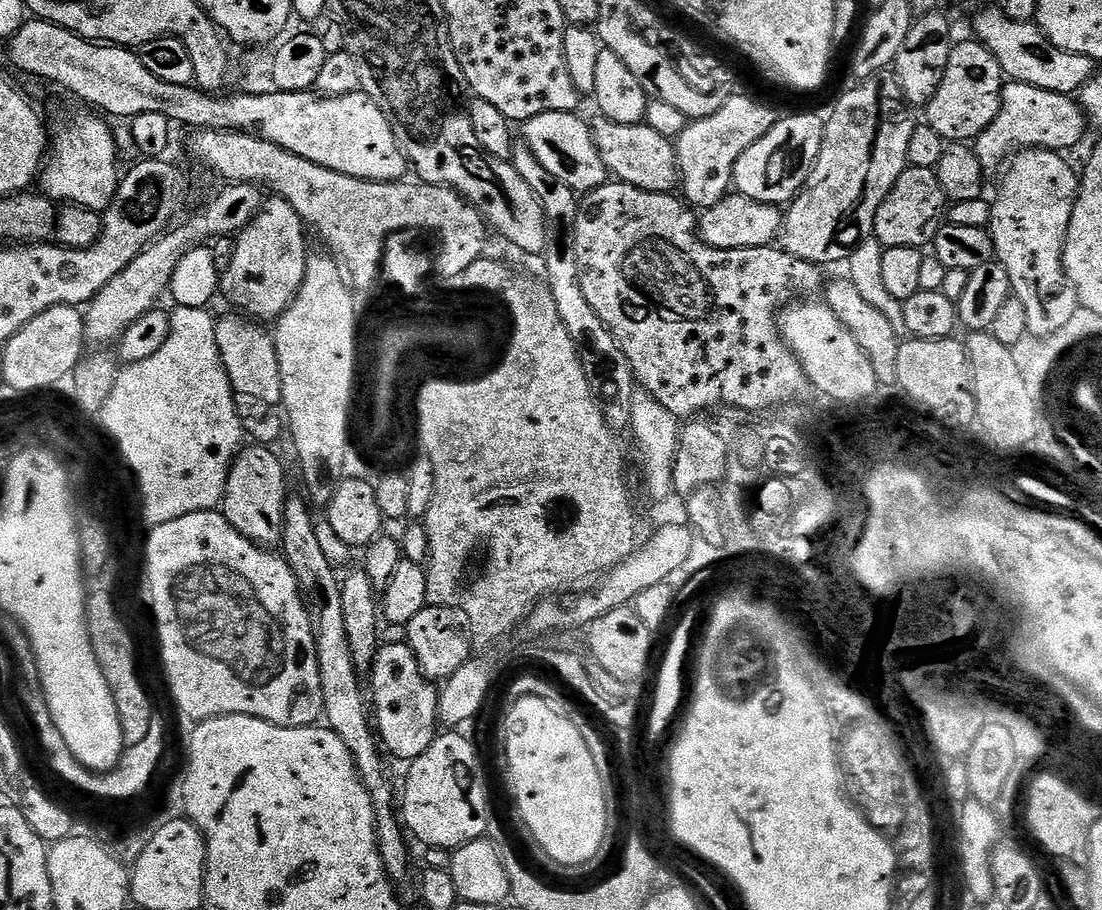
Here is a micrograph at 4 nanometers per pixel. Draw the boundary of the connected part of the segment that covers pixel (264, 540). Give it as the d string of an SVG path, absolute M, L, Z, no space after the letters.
M259 444L242 448L229 469L227 488L220 503L224 517L238 534L269 550L275 549L283 538L284 505L288 497L285 463L272 451L271 447Z

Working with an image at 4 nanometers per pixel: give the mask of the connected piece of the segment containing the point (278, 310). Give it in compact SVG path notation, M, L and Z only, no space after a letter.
M269 197L260 213L237 233L235 250L227 270L221 275L221 293L241 313L256 320L279 319L292 304L305 277L308 250L306 225L285 198Z

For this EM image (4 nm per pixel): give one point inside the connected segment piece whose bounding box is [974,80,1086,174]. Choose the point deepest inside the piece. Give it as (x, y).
(1030, 117)

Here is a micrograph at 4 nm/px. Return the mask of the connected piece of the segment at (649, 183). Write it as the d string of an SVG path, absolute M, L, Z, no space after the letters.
M596 118L596 121L594 119L591 121L590 127L592 141L596 143L596 149L606 166L609 177L647 192L672 194L677 191L681 178L678 148L673 141L662 138L662 134L650 130L650 126L643 122L619 124L613 120Z

